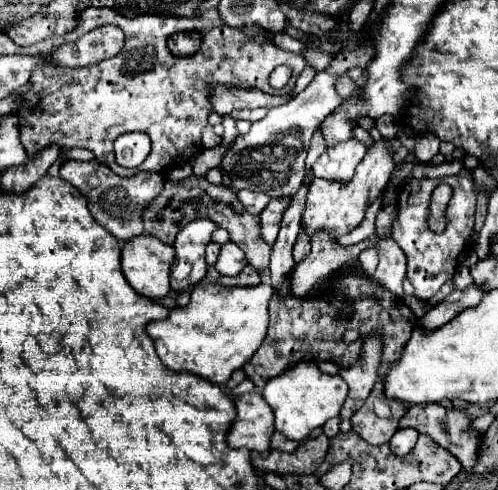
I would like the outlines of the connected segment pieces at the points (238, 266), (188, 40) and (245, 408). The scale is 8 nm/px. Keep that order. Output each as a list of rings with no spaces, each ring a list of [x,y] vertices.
[[[226,242],[220,250],[216,270],[224,276],[236,276],[246,264],[248,264],[248,260],[246,260],[244,252],[234,242]]]
[[[200,34],[192,36],[170,36],[168,48],[174,56],[192,56],[200,46]]]
[[[258,392],[238,396],[236,420],[232,422],[226,442],[230,448],[248,448],[264,452],[274,432],[274,414]]]

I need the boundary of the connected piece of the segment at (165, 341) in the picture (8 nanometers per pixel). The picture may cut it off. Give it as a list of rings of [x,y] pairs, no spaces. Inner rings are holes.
[[[204,282],[198,286],[194,288],[194,304],[172,308],[168,318],[149,323],[146,332],[168,370],[192,372],[212,384],[226,384],[228,376],[248,362],[266,336],[272,286],[224,288]]]

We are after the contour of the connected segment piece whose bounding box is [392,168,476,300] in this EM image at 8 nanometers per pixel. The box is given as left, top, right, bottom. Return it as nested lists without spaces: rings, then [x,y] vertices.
[[[462,170],[456,176],[444,178],[454,190],[448,210],[446,210],[446,230],[442,234],[434,234],[428,228],[428,206],[430,206],[430,194],[440,184],[440,180],[416,180],[412,178],[398,194],[398,216],[392,222],[392,238],[400,244],[408,258],[408,274],[406,278],[414,286],[414,296],[420,300],[432,298],[440,286],[448,280],[452,280],[458,258],[462,252],[468,250],[470,236],[474,232],[474,212],[476,212],[476,190],[472,184],[472,172]]]

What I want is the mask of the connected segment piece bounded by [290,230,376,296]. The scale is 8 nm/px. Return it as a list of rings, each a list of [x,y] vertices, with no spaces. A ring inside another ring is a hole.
[[[316,230],[312,234],[312,252],[306,260],[292,266],[290,272],[290,290],[292,296],[306,296],[308,290],[320,282],[324,276],[334,274],[344,264],[358,258],[360,252],[374,247],[376,235],[363,240],[354,246],[342,246],[336,238],[330,236],[326,230]]]

